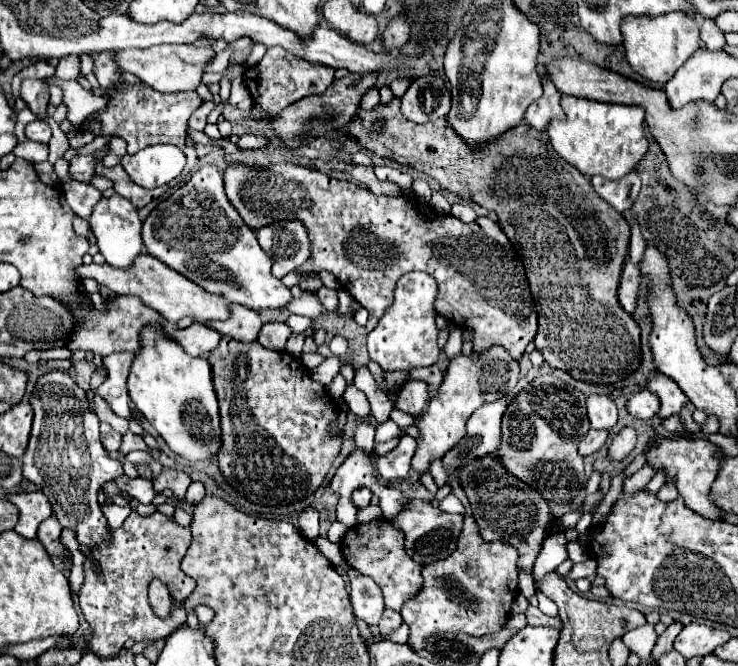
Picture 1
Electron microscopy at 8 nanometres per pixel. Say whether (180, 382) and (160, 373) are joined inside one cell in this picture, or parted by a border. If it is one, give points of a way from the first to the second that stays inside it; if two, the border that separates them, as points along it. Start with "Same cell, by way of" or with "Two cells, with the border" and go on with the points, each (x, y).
Same cell, by way of (170, 375)

